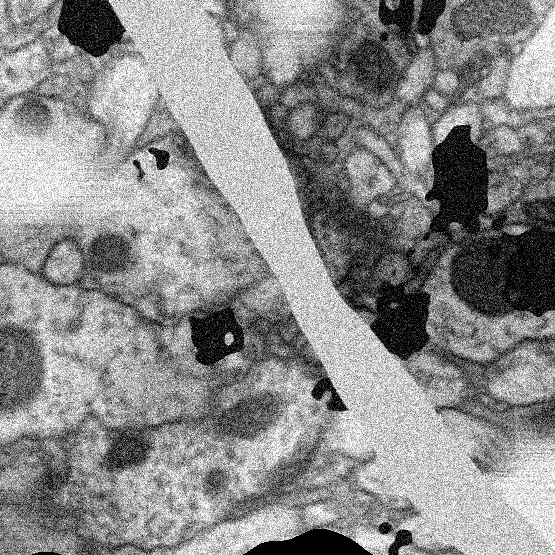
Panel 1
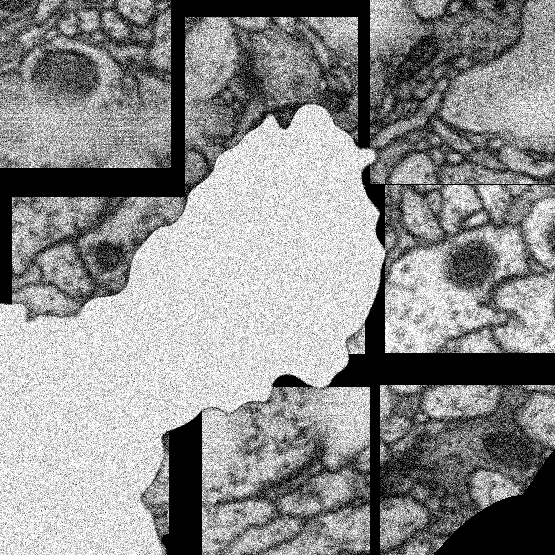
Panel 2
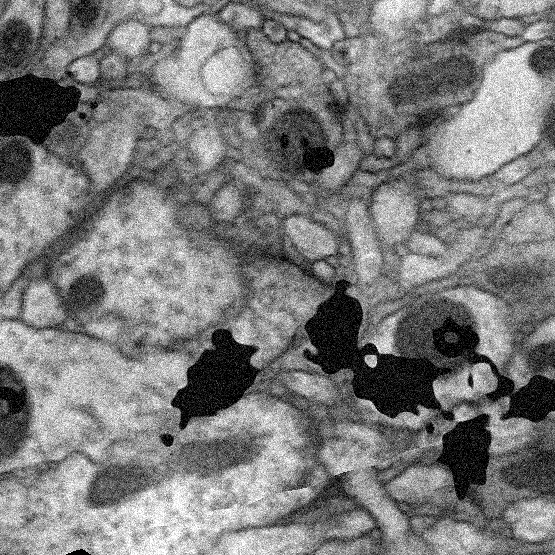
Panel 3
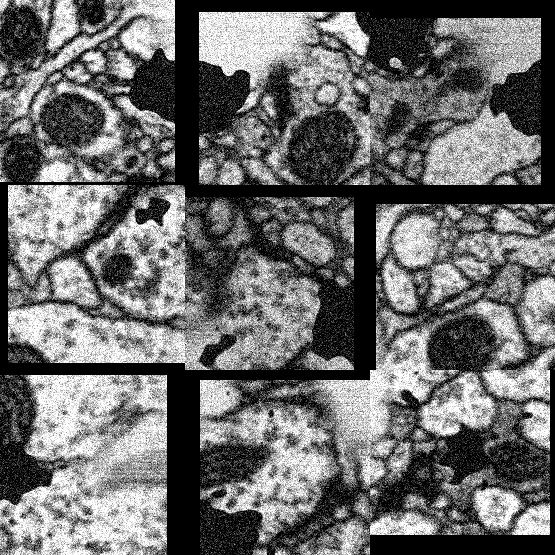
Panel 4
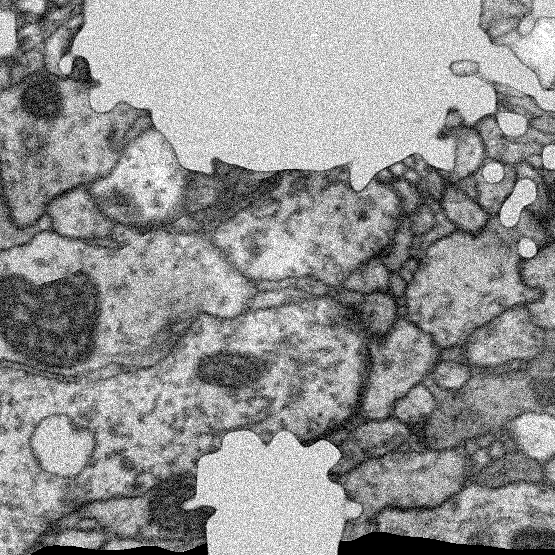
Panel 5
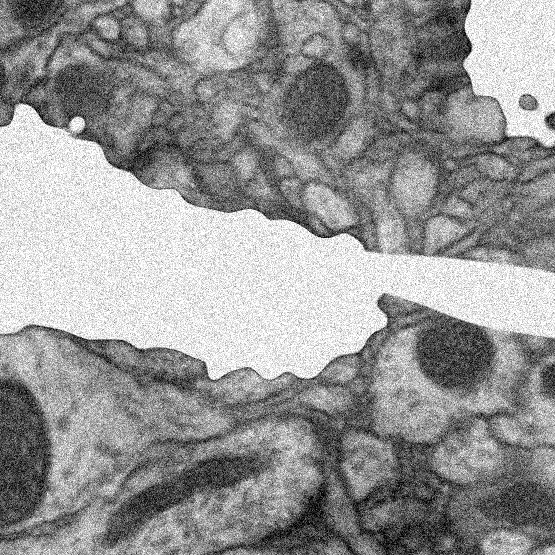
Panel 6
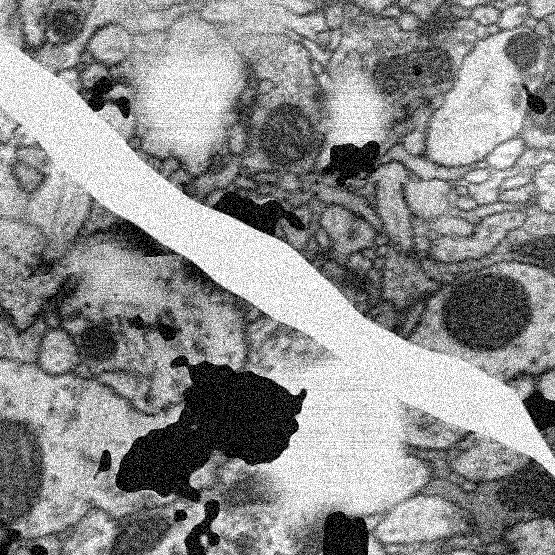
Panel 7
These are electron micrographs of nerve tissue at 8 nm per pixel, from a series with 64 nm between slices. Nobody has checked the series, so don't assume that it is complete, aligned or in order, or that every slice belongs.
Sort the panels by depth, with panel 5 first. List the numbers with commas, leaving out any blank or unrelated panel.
5, 2, 4, 6, 3, 7, 1

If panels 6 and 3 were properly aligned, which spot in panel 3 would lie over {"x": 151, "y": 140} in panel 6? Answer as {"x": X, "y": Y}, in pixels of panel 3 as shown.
{"x": 129, "y": 176}

